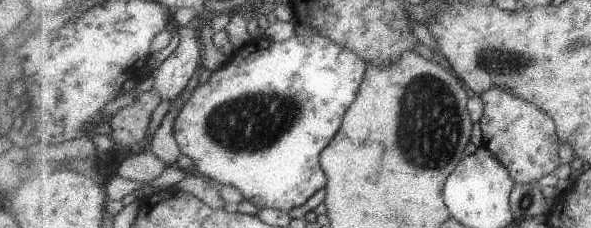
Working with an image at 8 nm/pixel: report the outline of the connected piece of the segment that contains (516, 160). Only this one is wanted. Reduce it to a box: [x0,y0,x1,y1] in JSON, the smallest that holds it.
[481,87,563,185]

